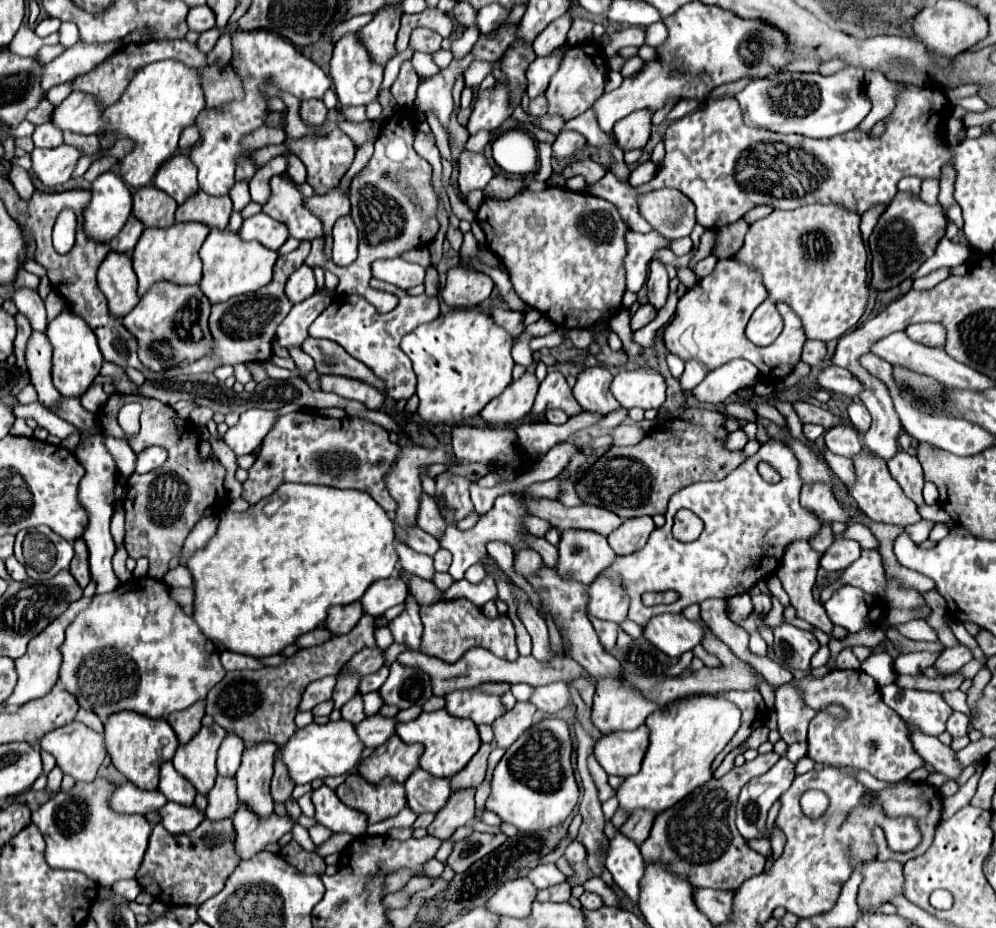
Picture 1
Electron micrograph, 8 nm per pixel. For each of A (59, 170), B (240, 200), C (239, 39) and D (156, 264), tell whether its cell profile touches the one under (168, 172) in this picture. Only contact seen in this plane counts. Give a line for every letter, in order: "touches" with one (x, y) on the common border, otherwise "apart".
A: apart
B: apart
C: touches (197, 168)
D: apart

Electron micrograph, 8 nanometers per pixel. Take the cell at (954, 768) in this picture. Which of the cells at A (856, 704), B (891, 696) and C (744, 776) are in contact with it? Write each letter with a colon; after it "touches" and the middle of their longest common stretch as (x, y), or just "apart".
A: touches (913, 746)
B: touches (923, 733)
C: apart

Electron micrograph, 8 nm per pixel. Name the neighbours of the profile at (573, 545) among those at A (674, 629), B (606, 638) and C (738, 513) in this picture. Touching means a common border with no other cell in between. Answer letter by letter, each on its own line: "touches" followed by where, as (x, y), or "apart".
A: apart
B: apart
C: touches (608, 565)

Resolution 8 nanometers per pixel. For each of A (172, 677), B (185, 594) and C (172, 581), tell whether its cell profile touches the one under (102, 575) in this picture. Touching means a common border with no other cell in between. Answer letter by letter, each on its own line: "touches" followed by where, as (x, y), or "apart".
A: touches (109, 591)
B: apart
C: apart

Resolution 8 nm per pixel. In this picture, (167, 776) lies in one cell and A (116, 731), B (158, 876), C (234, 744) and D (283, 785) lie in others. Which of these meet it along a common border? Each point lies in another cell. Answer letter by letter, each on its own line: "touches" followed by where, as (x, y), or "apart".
A: touches (159, 772)
B: apart
C: apart
D: apart

